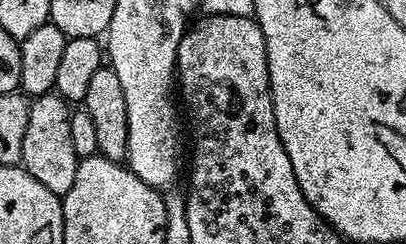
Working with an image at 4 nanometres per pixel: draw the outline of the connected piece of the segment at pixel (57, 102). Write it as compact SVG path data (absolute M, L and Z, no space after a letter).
M50 92L39 96L30 101L27 132L23 132L20 165L24 166L31 176L35 176L35 180L39 180L43 188L58 196L71 192L71 183L75 180L79 161L75 148L71 145L70 113L70 103L60 94Z

